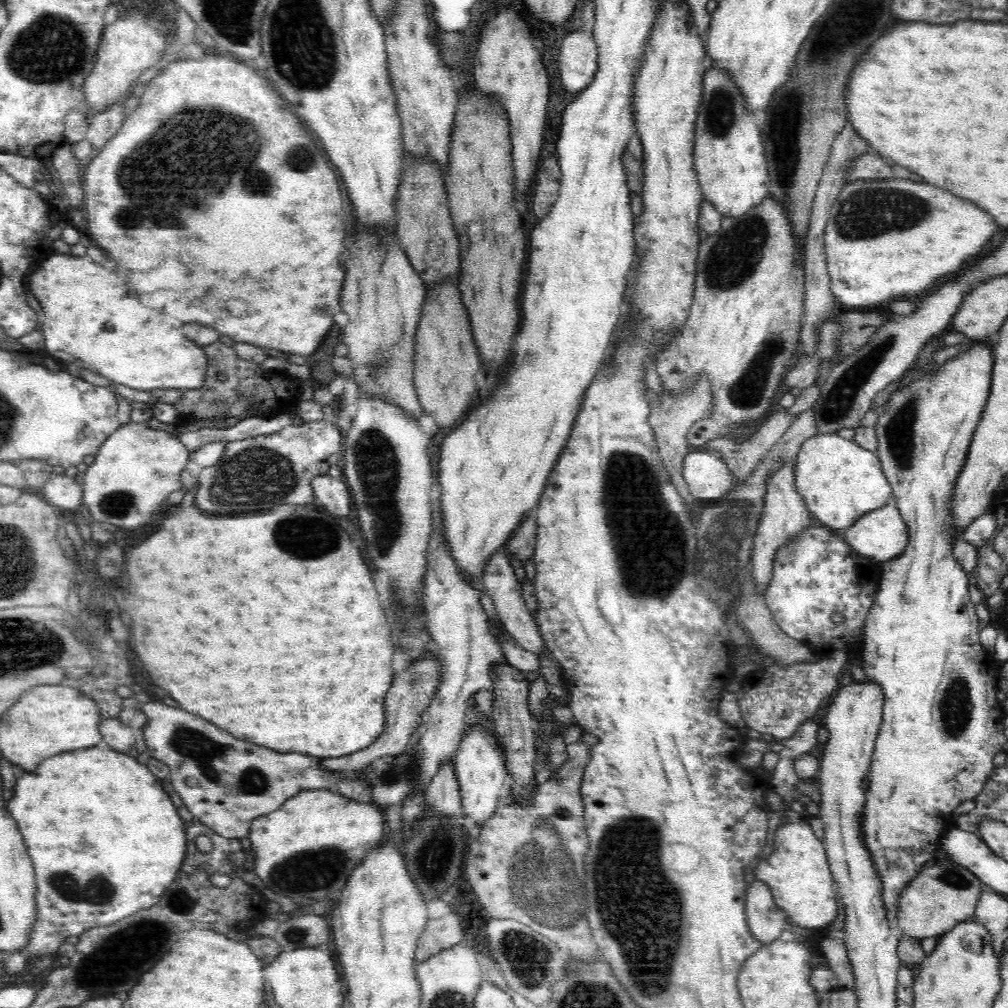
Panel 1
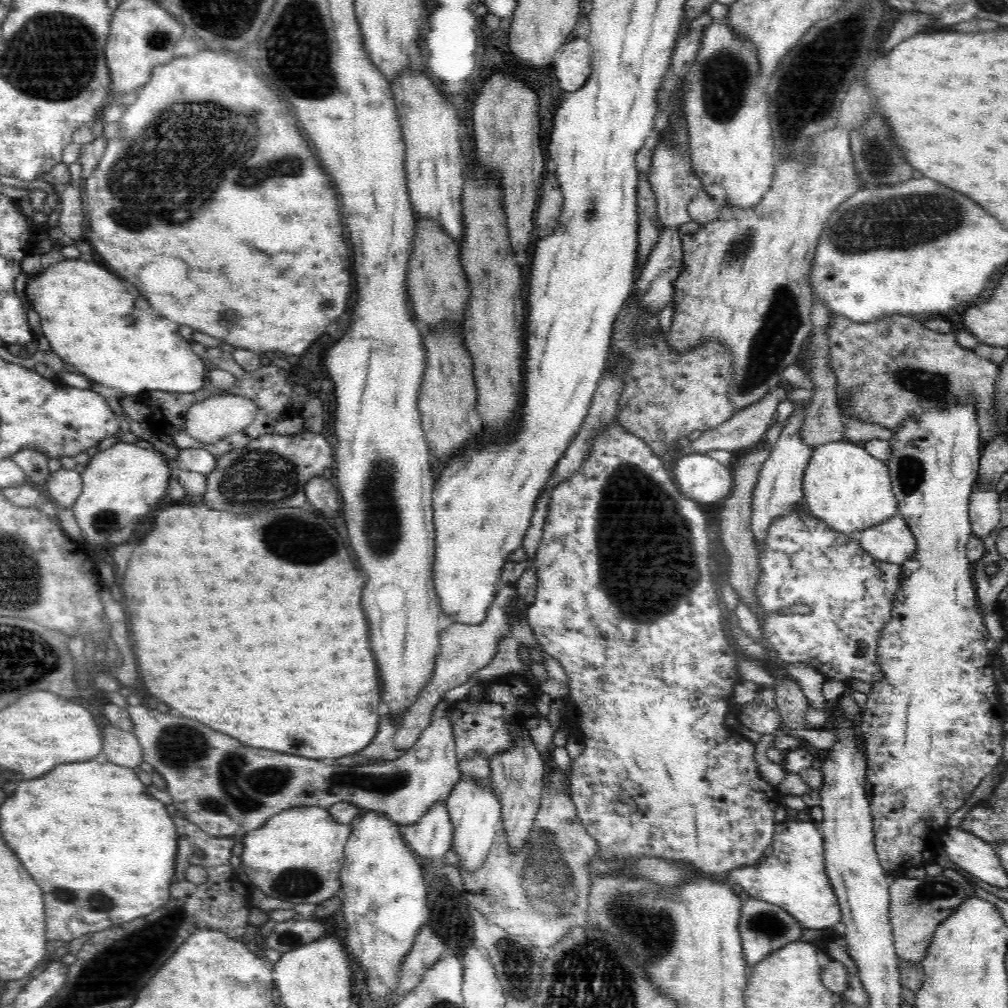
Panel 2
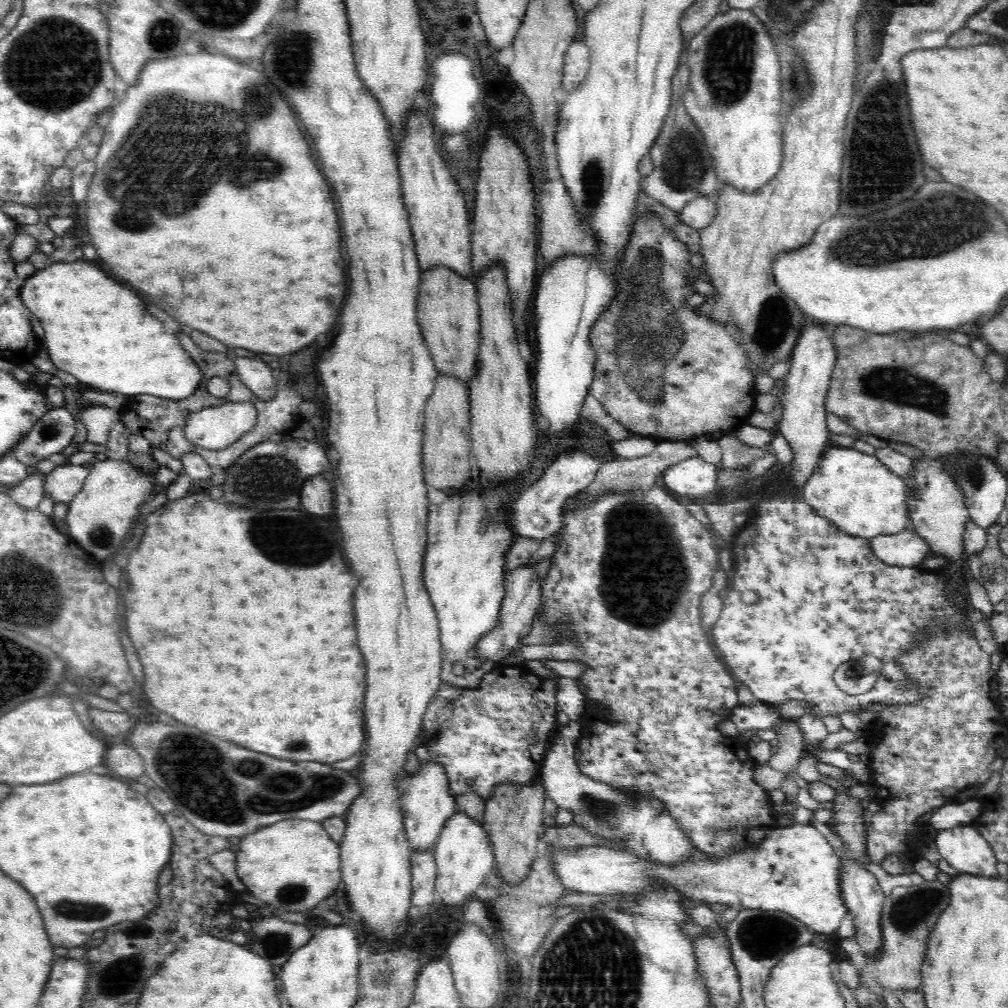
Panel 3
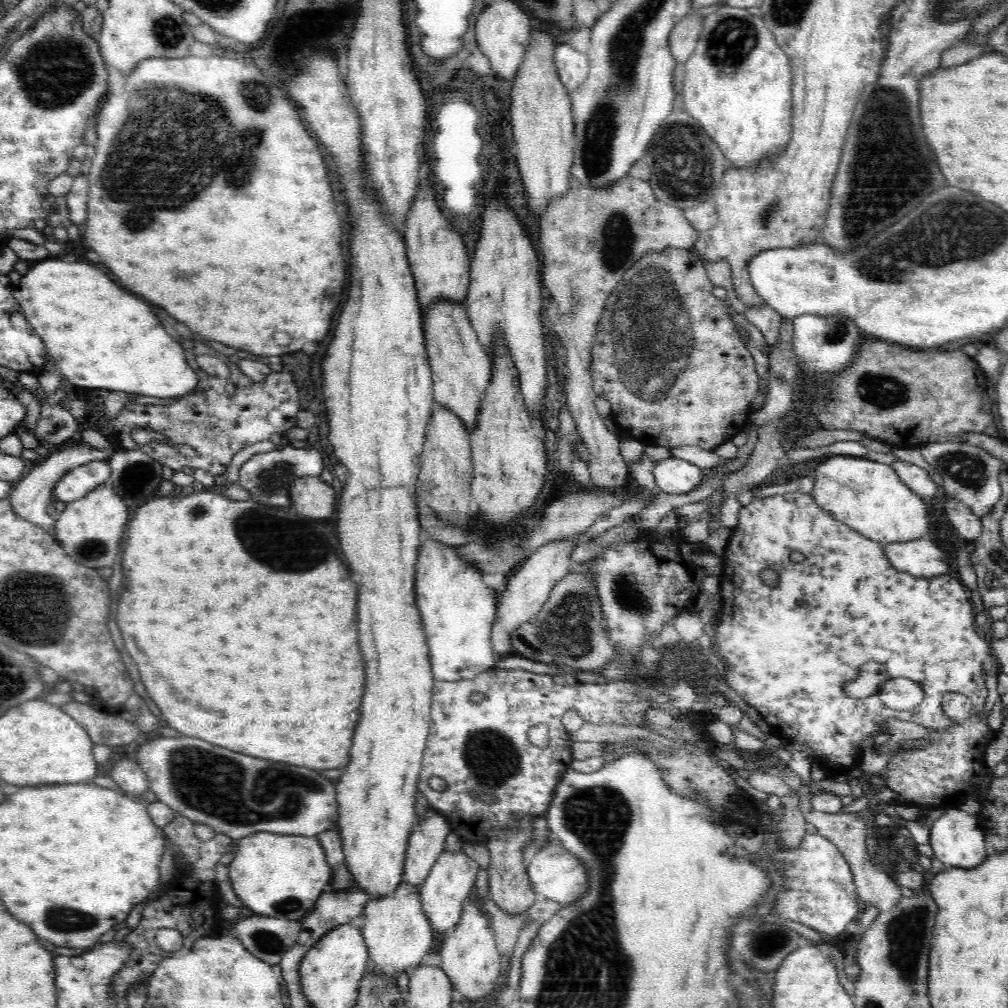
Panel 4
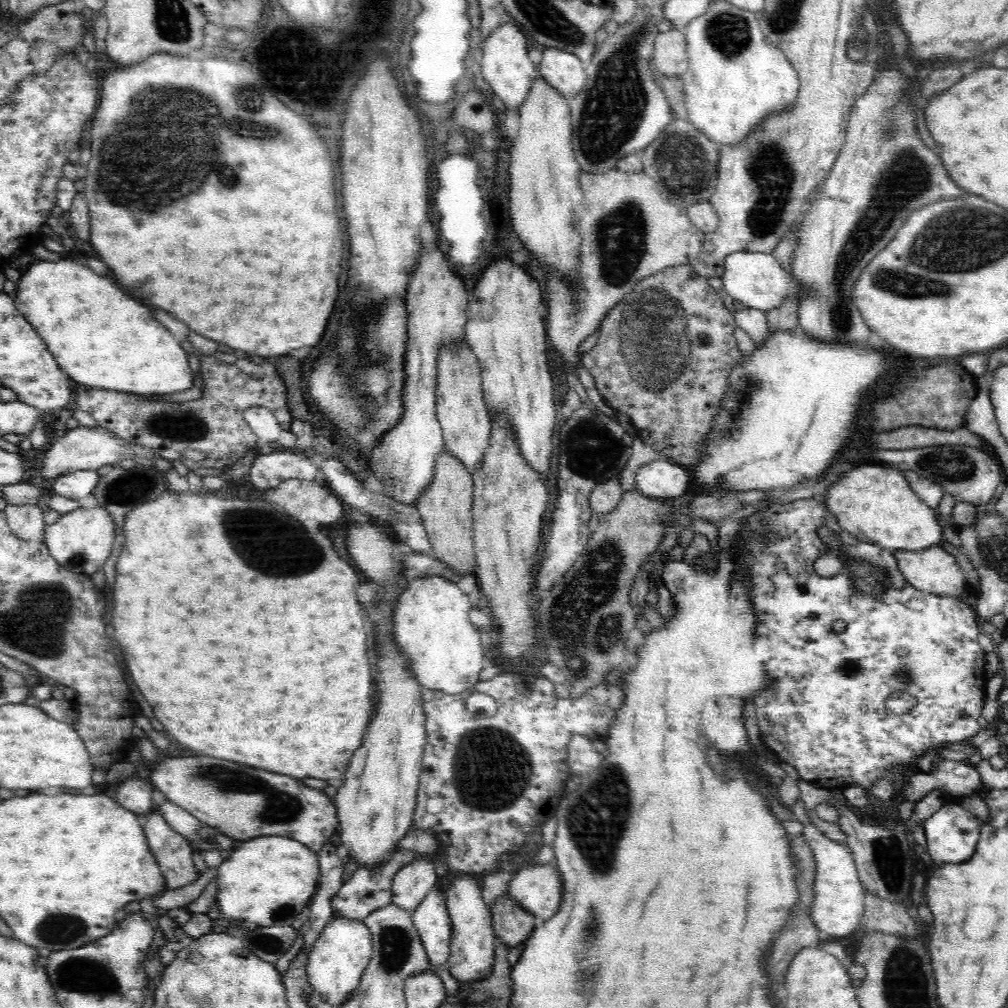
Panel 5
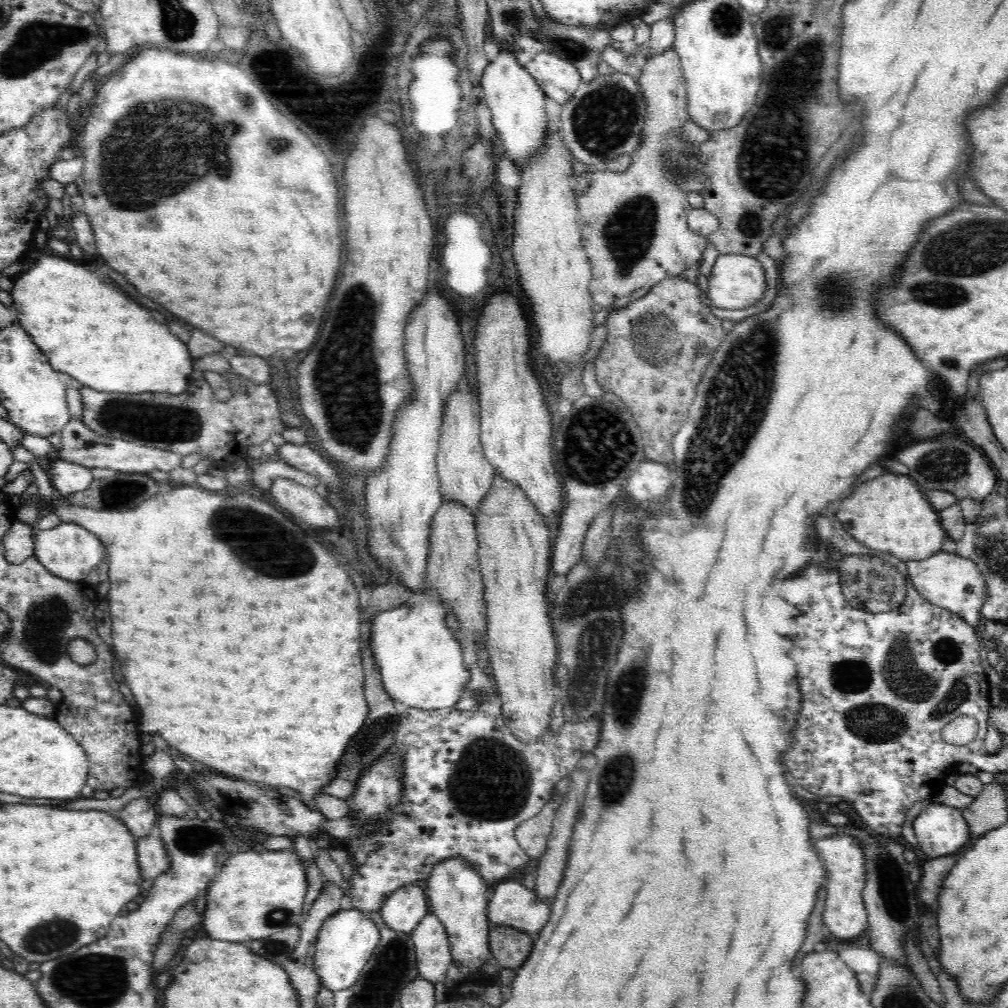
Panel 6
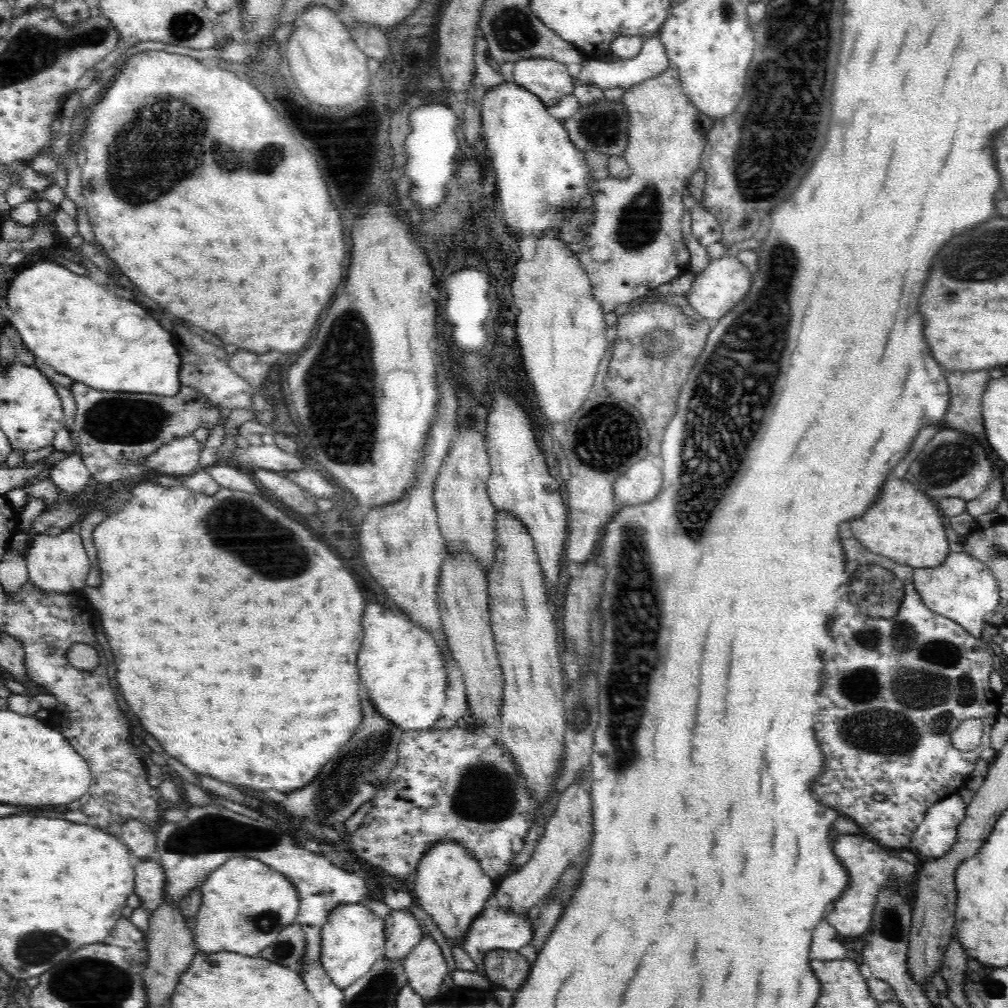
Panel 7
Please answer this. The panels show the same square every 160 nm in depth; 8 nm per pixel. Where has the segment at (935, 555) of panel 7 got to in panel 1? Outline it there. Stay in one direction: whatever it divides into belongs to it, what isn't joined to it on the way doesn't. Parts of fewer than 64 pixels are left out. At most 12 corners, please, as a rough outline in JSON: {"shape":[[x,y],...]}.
{"shape":[[837,433],[806,439],[796,491],[843,531],[893,492],[877,453]]}

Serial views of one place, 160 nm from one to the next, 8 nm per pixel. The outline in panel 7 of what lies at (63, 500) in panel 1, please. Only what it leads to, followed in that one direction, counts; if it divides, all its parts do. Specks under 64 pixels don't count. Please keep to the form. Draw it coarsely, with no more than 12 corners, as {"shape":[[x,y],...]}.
{"shape":[[78,452],[55,462],[47,473],[71,495],[82,491],[90,476]]}

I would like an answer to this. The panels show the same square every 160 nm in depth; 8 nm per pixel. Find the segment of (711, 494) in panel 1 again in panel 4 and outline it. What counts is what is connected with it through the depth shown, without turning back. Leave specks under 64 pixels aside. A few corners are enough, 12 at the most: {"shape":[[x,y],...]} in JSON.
{"shape":[[672,456],[652,468],[668,494],[698,487],[706,470]]}

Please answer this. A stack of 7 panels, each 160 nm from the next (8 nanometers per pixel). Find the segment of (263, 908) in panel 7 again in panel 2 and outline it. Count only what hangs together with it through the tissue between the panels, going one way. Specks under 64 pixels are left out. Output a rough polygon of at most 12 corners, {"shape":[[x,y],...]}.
{"shape":[[289,809],[241,838],[268,898],[340,894],[352,825]]}

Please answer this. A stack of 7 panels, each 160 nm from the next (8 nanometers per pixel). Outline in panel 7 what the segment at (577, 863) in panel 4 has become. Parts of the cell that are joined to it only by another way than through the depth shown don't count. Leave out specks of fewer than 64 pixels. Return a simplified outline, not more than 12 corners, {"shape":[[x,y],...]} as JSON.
{"shape":[[483,909],[469,926],[464,952],[483,974],[495,949],[519,952],[531,941],[526,912]]}

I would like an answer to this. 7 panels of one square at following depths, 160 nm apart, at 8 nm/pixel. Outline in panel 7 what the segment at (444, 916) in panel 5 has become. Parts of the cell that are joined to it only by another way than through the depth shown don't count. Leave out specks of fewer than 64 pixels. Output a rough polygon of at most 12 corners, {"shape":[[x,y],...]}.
{"shape":[[427,932],[403,963],[407,986],[427,1007],[448,974]]}

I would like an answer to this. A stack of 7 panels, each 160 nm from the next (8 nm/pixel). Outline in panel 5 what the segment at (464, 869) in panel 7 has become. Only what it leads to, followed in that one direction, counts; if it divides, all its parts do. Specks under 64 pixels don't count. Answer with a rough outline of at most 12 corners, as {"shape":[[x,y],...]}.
{"shape":[[476,880],[443,886],[452,921],[447,967],[460,982],[490,975],[493,916]]}

